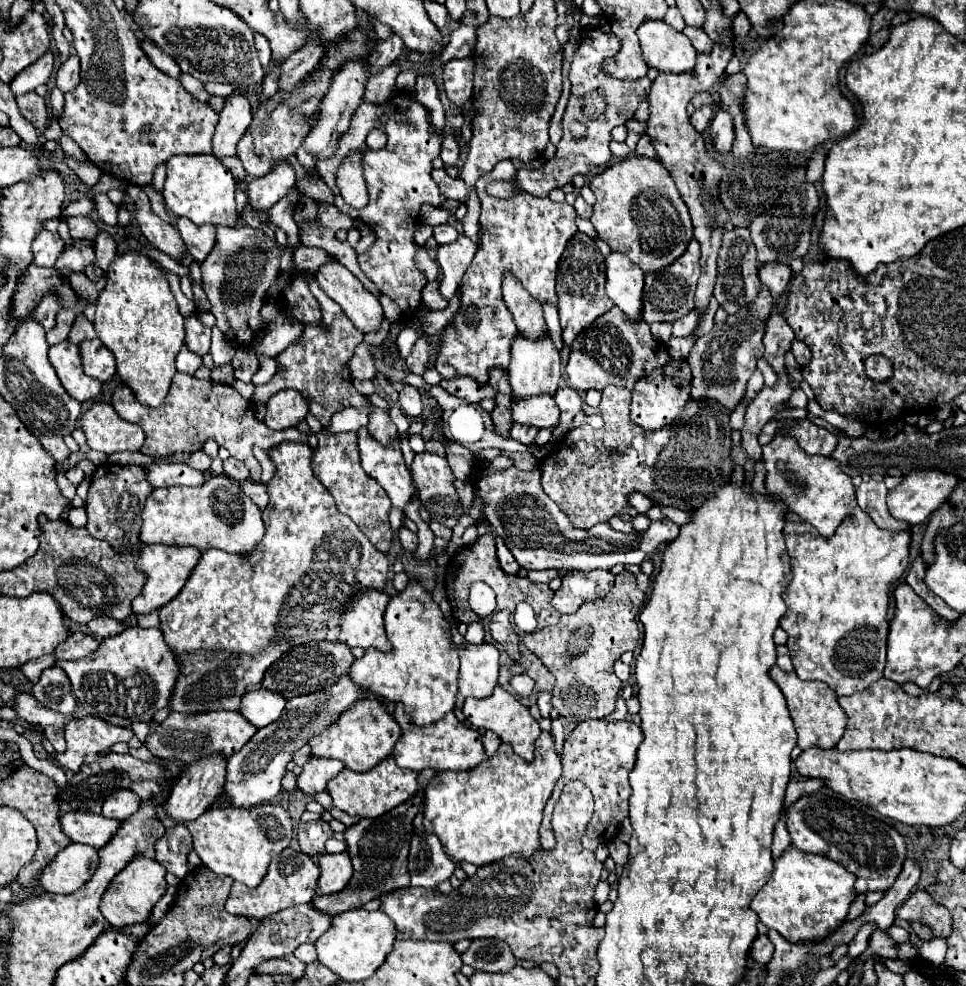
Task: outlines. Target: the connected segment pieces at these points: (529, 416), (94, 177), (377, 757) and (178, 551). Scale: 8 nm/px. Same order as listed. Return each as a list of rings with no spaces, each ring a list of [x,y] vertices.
[[[537,395],[525,401],[513,401],[513,419],[517,423],[551,427],[559,423],[559,407],[549,395]]]
[[[64,154],[67,165],[72,169],[80,180],[87,186],[94,186],[101,178],[101,170],[91,161],[86,161],[84,164],[71,159],[71,157]]]
[[[361,699],[361,701],[353,703],[353,707],[345,709],[329,729],[325,729],[323,733],[309,739],[309,747],[315,757],[337,759],[347,769],[365,773],[391,755],[399,737],[401,737],[401,729],[399,729],[399,723],[395,721],[395,717],[389,715],[387,709],[379,701]]]
[[[143,545],[141,547],[141,555],[137,559],[137,571],[143,573],[145,585],[141,589],[141,593],[133,599],[131,609],[135,615],[147,615],[155,609],[159,609],[161,605],[169,603],[185,585],[189,573],[193,571],[193,567],[197,565],[201,557],[201,551],[195,547],[167,547],[167,545]]]

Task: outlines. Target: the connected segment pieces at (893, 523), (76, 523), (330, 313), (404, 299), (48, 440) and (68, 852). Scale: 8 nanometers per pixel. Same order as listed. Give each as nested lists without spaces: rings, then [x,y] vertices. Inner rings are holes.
[[[863,481],[859,487],[857,487],[857,503],[859,507],[871,515],[871,519],[883,527],[883,529],[907,529],[909,525],[903,523],[903,521],[897,521],[893,517],[889,517],[889,511],[887,511],[887,493],[889,489],[885,487],[883,481]]]
[[[71,507],[67,521],[69,521],[73,527],[85,527],[85,523],[87,523],[85,507]]]
[[[309,275],[309,289],[311,293],[317,297],[319,305],[321,305],[321,321],[317,325],[303,325],[303,333],[297,341],[293,341],[275,361],[277,361],[277,373],[275,377],[265,383],[265,385],[257,385],[255,393],[253,393],[253,403],[267,403],[271,395],[275,395],[281,389],[297,389],[301,391],[307,401],[309,401],[309,409],[311,415],[315,415],[323,427],[327,427],[327,423],[331,423],[333,413],[337,413],[339,409],[345,407],[367,407],[371,409],[369,413],[369,435],[373,439],[377,439],[377,443],[381,445],[393,445],[399,439],[397,427],[391,421],[387,411],[377,409],[375,405],[369,403],[369,399],[365,395],[361,395],[351,381],[351,373],[347,363],[353,357],[355,347],[363,341],[363,333],[357,331],[357,327],[353,327],[353,323],[349,319],[345,319],[345,315],[341,313],[341,307],[337,307],[337,303],[333,303],[319,287],[319,283],[315,281],[313,275]]]
[[[399,93],[385,107],[361,103],[351,119],[349,131],[339,139],[339,149],[335,157],[321,161],[317,165],[317,175],[335,193],[337,209],[353,219],[365,221],[375,231],[377,239],[365,253],[359,255],[359,267],[379,287],[381,293],[391,297],[401,307],[405,319],[409,319],[417,309],[417,305],[421,303],[421,289],[427,283],[425,275],[413,263],[413,255],[417,251],[413,231],[419,217],[419,207],[423,203],[443,205],[447,199],[431,179],[431,161],[439,157],[441,141],[443,141],[441,135],[433,135],[429,131],[429,117],[425,107],[417,103],[411,93]],[[371,129],[383,129],[387,133],[385,149],[373,151],[367,147],[365,137]],[[353,151],[363,153],[361,167],[369,191],[369,203],[363,209],[349,207],[339,195],[335,183],[337,169],[341,167],[343,159]]]
[[[39,437],[43,449],[57,461],[57,465],[65,465],[65,461],[69,459],[71,451],[69,447],[63,443],[61,437]]]
[[[71,843],[41,873],[41,887],[51,893],[69,895],[83,887],[97,867],[99,849]]]

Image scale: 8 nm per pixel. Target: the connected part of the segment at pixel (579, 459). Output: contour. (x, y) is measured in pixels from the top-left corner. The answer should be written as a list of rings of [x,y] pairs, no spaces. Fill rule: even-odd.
[[[605,387],[603,399],[597,407],[585,405],[585,415],[601,415],[605,425],[601,429],[593,429],[589,425],[581,425],[567,435],[563,435],[553,449],[549,451],[541,463],[541,487],[547,497],[553,499],[559,509],[571,519],[571,523],[579,529],[591,529],[597,523],[609,521],[615,515],[621,515],[623,509],[629,507],[629,495],[633,491],[641,491],[657,505],[673,505],[681,511],[695,511],[707,497],[715,495],[733,473],[731,459],[731,427],[729,427],[729,411],[713,401],[689,401],[685,411],[675,419],[669,429],[661,431],[643,431],[629,419],[629,403],[631,391],[625,387]]]

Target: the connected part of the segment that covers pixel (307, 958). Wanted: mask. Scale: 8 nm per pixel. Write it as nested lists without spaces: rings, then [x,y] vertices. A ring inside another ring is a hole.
[[[305,945],[305,947],[297,947],[295,951],[295,957],[303,963],[313,963],[317,961],[317,955],[315,955],[315,947],[313,945]]]

